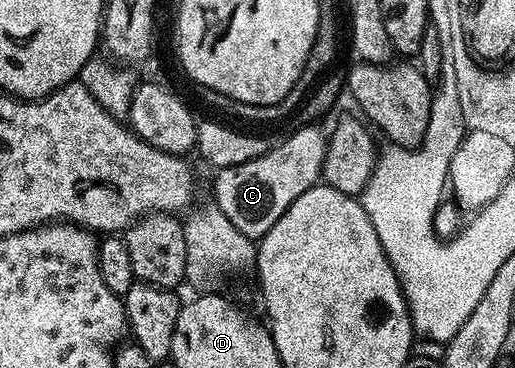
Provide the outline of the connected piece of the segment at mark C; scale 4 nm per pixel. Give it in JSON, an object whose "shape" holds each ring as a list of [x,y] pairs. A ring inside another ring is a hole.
{"shape":[[[319,127],[296,128],[296,133],[289,134],[280,145],[272,144],[266,153],[249,159],[249,163],[225,167],[214,174],[214,204],[247,237],[258,239],[265,236],[269,227],[273,227],[273,223],[285,215],[293,199],[301,199],[305,191],[320,184],[327,137],[315,128]]]}

